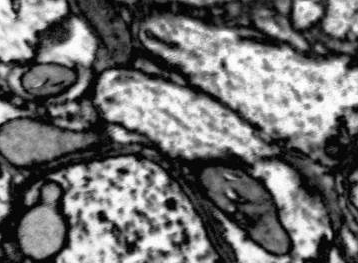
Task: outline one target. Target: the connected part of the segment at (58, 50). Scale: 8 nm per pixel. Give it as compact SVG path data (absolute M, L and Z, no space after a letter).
M69 17L65 23L61 23L53 35L43 35L35 61L37 63L59 63L59 65L67 65L71 69L75 69L79 73L79 79L75 85L71 85L67 91L63 91L63 95L55 97L55 103L67 103L67 101L77 101L81 97L85 97L93 85L95 73L93 73L93 63L95 63L95 55L97 55L97 47L99 47L99 39L93 33L93 29L89 27L89 23L85 21L85 17Z

